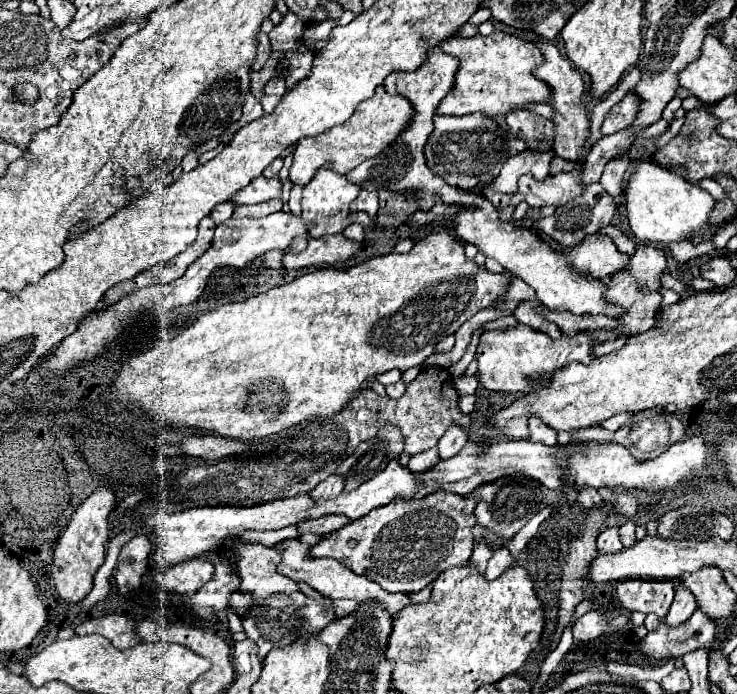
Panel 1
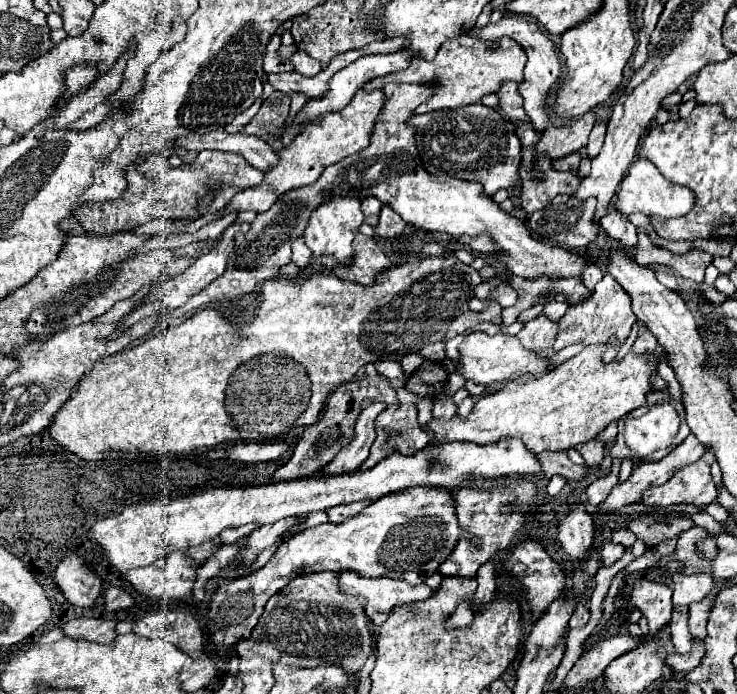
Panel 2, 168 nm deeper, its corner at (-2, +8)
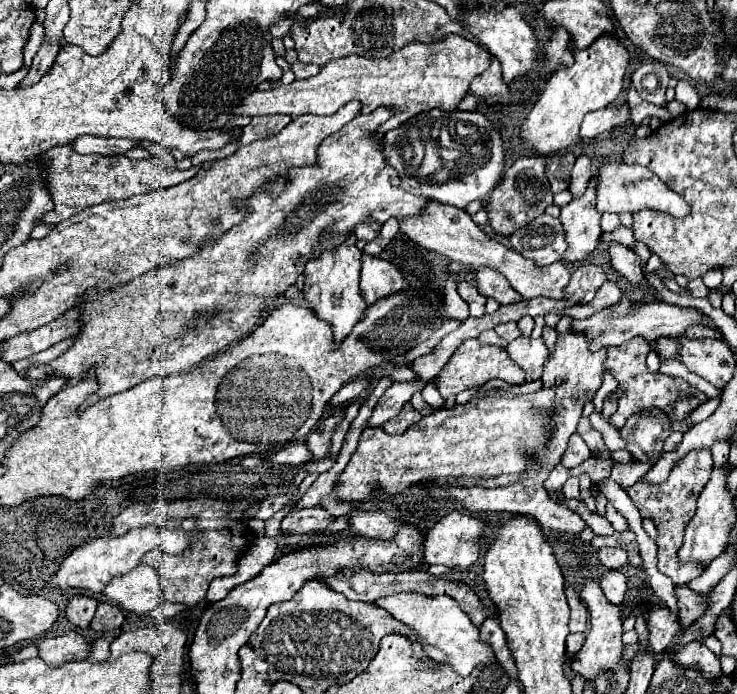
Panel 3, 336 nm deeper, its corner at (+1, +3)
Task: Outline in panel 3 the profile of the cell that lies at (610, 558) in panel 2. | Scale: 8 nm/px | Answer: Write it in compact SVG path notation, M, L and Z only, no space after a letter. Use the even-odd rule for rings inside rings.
M607 570L601 578L599 578L603 592L607 594L607 600L613 604L621 604L625 590L627 590L627 576L621 570Z

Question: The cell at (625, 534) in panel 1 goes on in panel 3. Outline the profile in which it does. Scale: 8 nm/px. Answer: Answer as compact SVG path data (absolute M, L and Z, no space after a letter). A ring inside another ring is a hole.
M601 548L599 560L605 568L621 568L627 564L627 552L623 548Z

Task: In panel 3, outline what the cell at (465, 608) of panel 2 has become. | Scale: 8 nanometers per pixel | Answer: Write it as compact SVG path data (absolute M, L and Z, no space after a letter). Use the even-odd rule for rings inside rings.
M399 592L399 594L379 598L377 604L383 606L393 618L407 624L415 632L419 644L423 646L425 654L431 660L451 664L455 668L455 672L459 672L459 676L469 676L475 666L485 666L485 664L495 662L495 654L493 654L491 646L485 646L479 640L479 628L459 608L455 598L451 598L447 594L425 596L425 594Z

